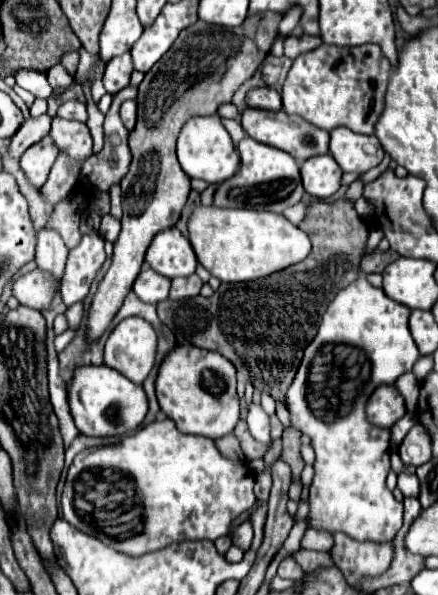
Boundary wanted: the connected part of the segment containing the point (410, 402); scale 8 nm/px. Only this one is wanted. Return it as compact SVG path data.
M406 372L404 376L400 376L394 384L398 388L398 392L402 394L404 402L406 402L406 410L414 412L416 410L416 400L418 400L418 380L412 372Z

